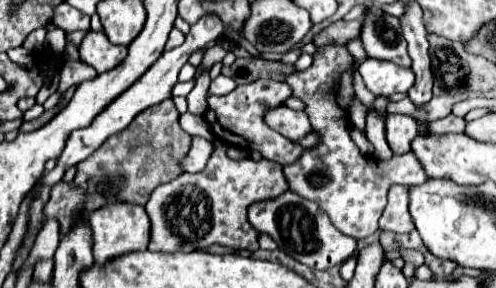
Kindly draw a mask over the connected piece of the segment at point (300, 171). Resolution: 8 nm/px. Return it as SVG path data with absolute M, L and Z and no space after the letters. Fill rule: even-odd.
M324 46L314 54L314 62L308 70L286 76L284 82L292 88L294 96L306 102L306 114L310 116L314 132L320 134L320 142L306 150L298 162L284 166L284 176L290 190L302 198L314 200L324 212L328 212L340 232L360 240L378 230L378 220L384 212L390 186L418 186L420 182L426 182L428 176L412 151L394 155L389 160L376 160L362 156L358 146L352 142L348 134L350 122L346 108L354 96L352 74L356 68L358 62L344 46Z

